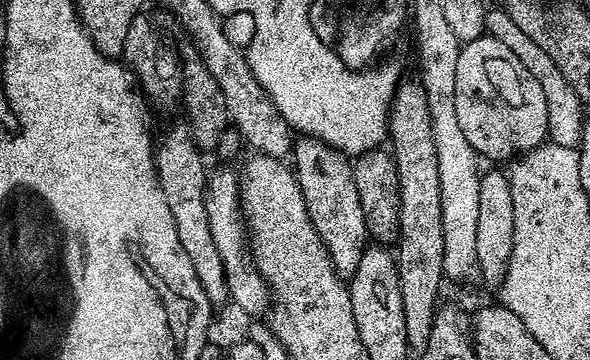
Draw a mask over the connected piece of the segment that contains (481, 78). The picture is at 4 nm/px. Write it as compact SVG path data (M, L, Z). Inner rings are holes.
M483 35L462 45L460 59L456 59L456 116L468 143L478 155L494 161L506 161L525 155L547 140L548 103L544 103L544 91L536 83L536 75L516 59L500 39Z

